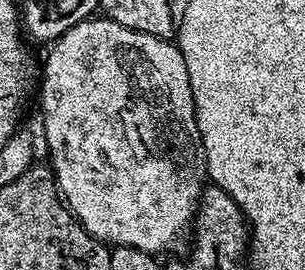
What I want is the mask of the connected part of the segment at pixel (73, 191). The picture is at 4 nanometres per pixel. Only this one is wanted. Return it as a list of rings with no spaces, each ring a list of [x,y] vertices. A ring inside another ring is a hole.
[[[88,18],[77,26],[65,30],[59,39],[46,49],[47,61],[41,64],[41,83],[37,88],[37,100],[43,107],[43,136],[47,139],[47,152],[51,155],[49,167],[55,177],[67,209],[72,212],[94,240],[108,246],[135,247],[137,250],[160,254],[167,252],[192,227],[195,211],[199,208],[205,185],[208,183],[205,146],[201,142],[201,130],[195,117],[193,86],[189,86],[189,70],[185,70],[185,58],[178,43],[153,34],[138,33],[108,18]]]

